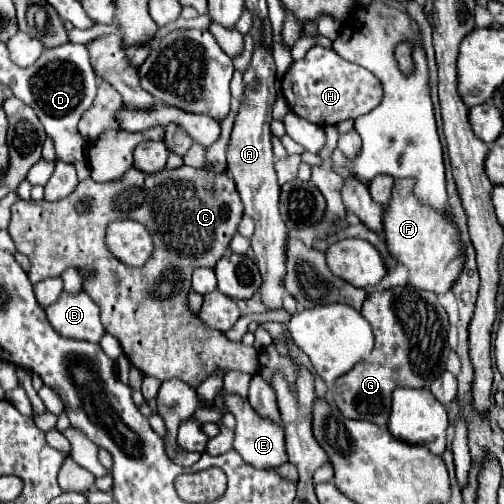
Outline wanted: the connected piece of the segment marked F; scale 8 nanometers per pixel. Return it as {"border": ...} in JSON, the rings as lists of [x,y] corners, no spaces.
{"border":[[[394,180],[392,188],[392,200],[384,208],[382,216],[384,234],[386,234],[386,246],[390,256],[404,264],[408,268],[408,284],[420,290],[430,290],[436,294],[448,292],[456,280],[456,272],[460,272],[460,240],[456,240],[456,224],[452,224],[452,216],[440,216],[438,212],[432,212],[432,208],[420,208],[416,204],[416,196],[412,196],[412,180]]]}

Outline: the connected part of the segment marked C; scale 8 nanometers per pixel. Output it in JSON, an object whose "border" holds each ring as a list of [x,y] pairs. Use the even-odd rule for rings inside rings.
{"border":[[[132,166],[122,178],[104,184],[88,178],[60,202],[16,202],[8,232],[16,250],[30,258],[28,278],[32,284],[46,276],[60,276],[70,266],[96,268],[96,276],[84,282],[84,292],[100,306],[106,332],[120,340],[128,360],[146,376],[158,380],[176,376],[198,386],[218,370],[224,374],[230,370],[258,372],[258,352],[252,346],[230,342],[222,332],[210,332],[186,306],[192,272],[198,266],[214,268],[228,252],[242,210],[234,180],[226,174],[190,166],[146,174]],[[124,218],[144,222],[152,232],[156,250],[144,268],[128,268],[106,250],[106,226]]]}

